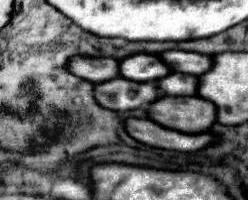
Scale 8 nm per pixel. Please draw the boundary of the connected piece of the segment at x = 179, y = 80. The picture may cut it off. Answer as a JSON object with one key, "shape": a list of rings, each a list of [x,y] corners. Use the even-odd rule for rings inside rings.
{"shape":[[[170,72],[168,76],[156,80],[156,86],[162,94],[168,94],[168,96],[194,96],[198,78],[190,76],[190,74]]]}

